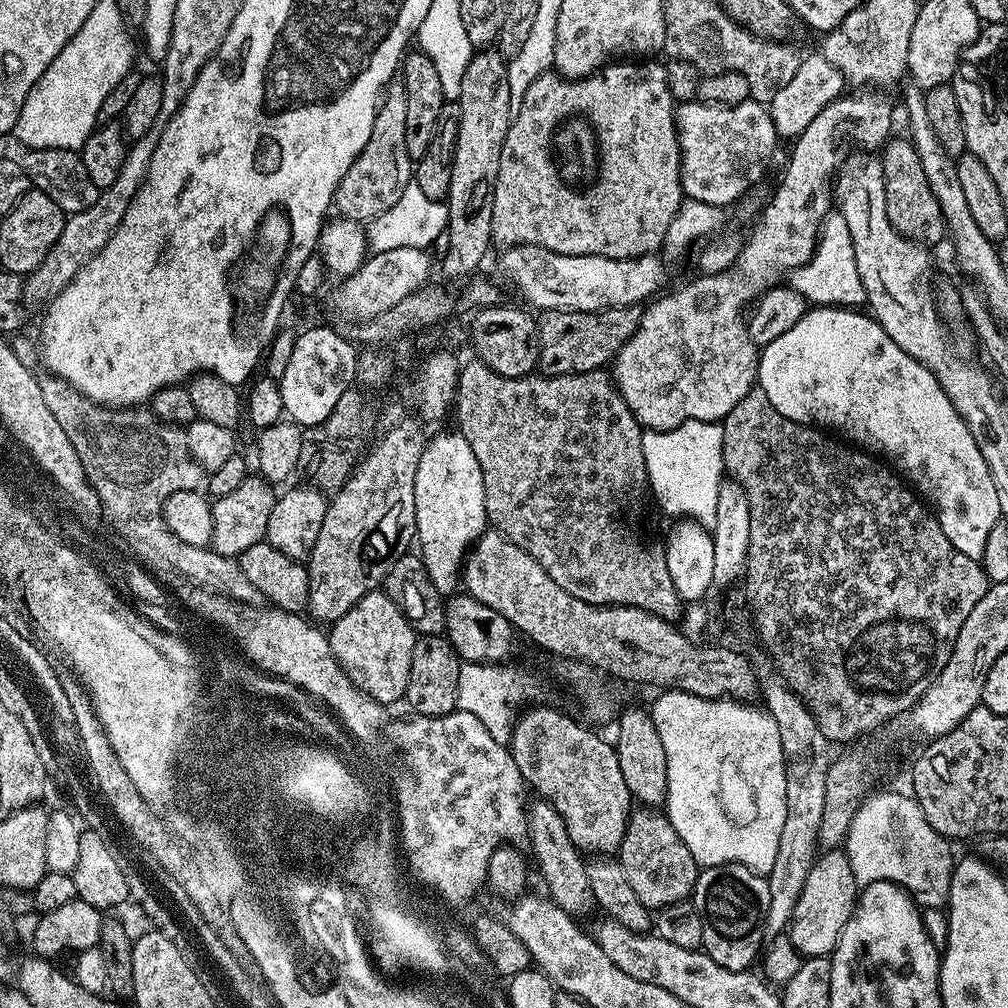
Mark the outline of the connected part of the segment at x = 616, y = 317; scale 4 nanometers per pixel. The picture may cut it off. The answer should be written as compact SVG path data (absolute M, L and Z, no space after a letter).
M629 306L626 308L605 308L603 312L569 312L567 310L548 310L543 313L544 321L541 319L538 324L538 340L542 345L540 348L540 359L538 361L538 368L541 373L550 376L569 376L575 372L595 372L605 367L604 363L615 361L620 353L620 348L635 334L643 318L645 309L640 306Z

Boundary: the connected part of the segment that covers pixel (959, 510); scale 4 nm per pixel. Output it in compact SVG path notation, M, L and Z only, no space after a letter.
M860 310L848 311L852 312L828 314L821 311L816 316L805 316L792 329L786 330L765 346L760 357L759 390L761 388L764 391L777 417L804 412L810 418L819 418L825 429L833 433L845 432L861 440L856 441L861 445L881 448L885 457L892 456L893 461L921 468L928 476L932 476L932 485L938 486L940 495L940 516L947 526L953 549L964 560L968 559L965 561L983 561L986 538L991 532L997 531L995 520L1000 520L1002 516L998 490L990 485L992 475L983 473L980 458L974 454L964 428L958 426L958 421L950 414L948 404L942 402L939 391L922 384L920 372L910 368L908 353L903 347L895 339L886 342L884 346L887 331L882 329L878 332L879 322L875 318L868 314L863 316Z

